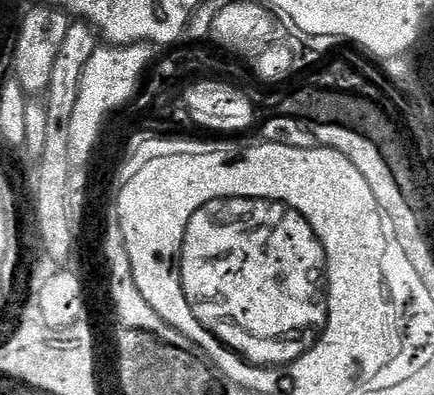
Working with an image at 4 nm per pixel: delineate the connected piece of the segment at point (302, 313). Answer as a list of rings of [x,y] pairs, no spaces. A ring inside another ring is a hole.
[[[213,199],[208,201],[208,205],[204,205],[200,209],[196,209],[196,213],[192,213],[192,221],[188,221],[188,229],[182,238],[182,250],[180,252],[180,270],[182,273],[182,288],[184,289],[184,297],[188,297],[188,305],[192,307],[192,313],[196,313],[196,321],[200,321],[200,325],[204,325],[206,331],[210,331],[231,351],[235,351],[237,355],[242,356],[247,363],[255,363],[257,367],[277,367],[285,369],[291,363],[296,362],[301,355],[306,352],[314,342],[321,337],[322,330],[326,328],[326,254],[324,253],[324,245],[320,245],[320,241],[316,237],[314,227],[308,225],[308,221],[296,209],[292,209],[283,203],[277,203],[271,199]]]

